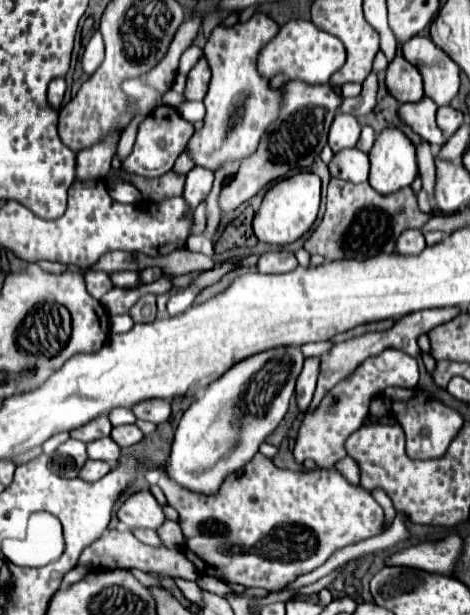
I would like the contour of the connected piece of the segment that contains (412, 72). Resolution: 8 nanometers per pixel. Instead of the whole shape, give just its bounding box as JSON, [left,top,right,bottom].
[385,52,423,102]

